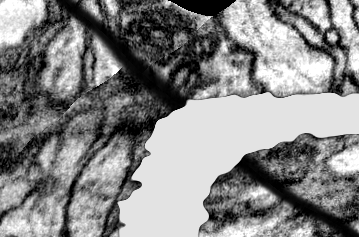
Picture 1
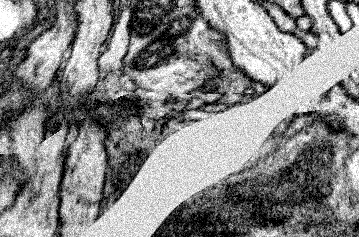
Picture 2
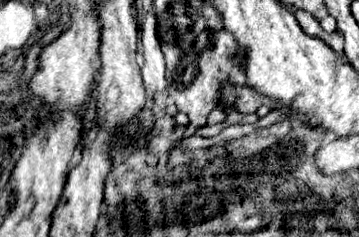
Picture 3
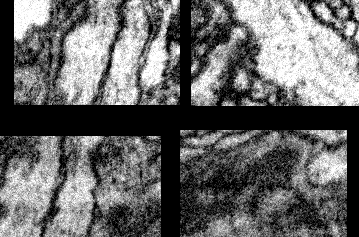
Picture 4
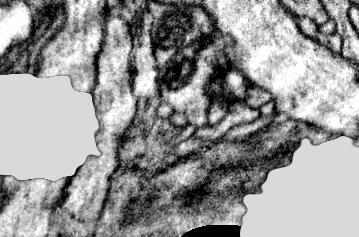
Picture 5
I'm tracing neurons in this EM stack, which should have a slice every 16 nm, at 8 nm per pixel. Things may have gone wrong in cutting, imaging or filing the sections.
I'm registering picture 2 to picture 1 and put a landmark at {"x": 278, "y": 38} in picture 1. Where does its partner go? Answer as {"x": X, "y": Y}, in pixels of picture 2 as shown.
{"x": 249, "y": 20}

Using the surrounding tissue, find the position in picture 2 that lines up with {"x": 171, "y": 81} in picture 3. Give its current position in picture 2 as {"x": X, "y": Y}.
{"x": 128, "y": 63}

